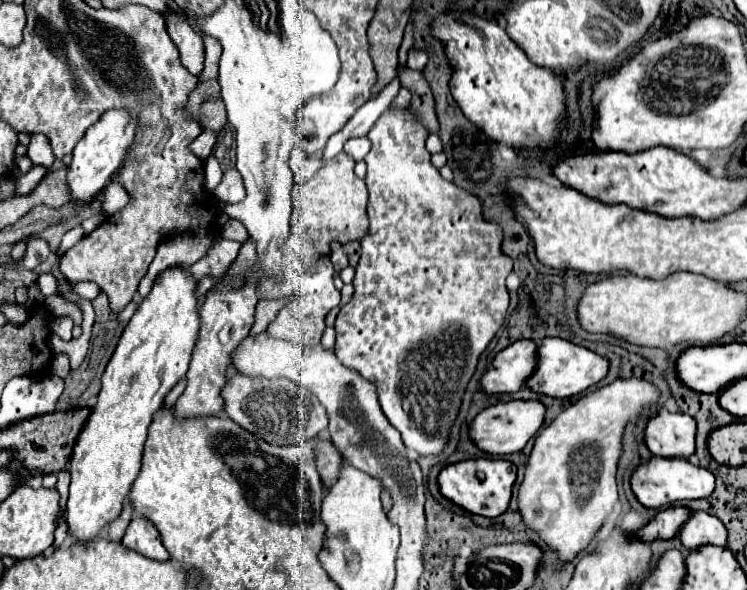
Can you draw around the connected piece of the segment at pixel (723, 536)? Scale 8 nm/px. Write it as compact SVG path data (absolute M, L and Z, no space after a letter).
M695 511L681 527L679 539L687 551L695 551L703 545L727 547L727 527L713 515Z

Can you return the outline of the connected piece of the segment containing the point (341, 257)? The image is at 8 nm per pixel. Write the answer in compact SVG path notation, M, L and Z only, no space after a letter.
M343 249L333 251L333 253L331 253L331 261L333 261L333 267L335 267L335 273L337 273L337 275L349 265L349 263L347 263L347 253L345 253Z

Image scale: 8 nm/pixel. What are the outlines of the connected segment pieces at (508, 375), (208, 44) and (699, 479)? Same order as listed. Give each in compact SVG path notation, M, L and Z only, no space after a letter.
M521 339L499 351L481 379L485 393L515 393L527 385L537 369L537 343Z
M203 37L205 41L205 67L199 73L199 83L205 79L217 79L219 71L219 57L221 57L221 43L213 37Z
M653 457L649 463L637 467L631 477L631 489L645 507L667 507L685 499L705 499L715 491L715 475L703 467L695 467L689 461L677 457Z

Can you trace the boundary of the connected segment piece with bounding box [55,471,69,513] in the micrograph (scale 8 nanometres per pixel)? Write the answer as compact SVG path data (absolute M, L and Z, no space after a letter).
M59 471L57 477L59 477L59 481L57 481L55 489L61 493L61 507L65 513L65 503L67 503L67 495L69 495L69 471Z

